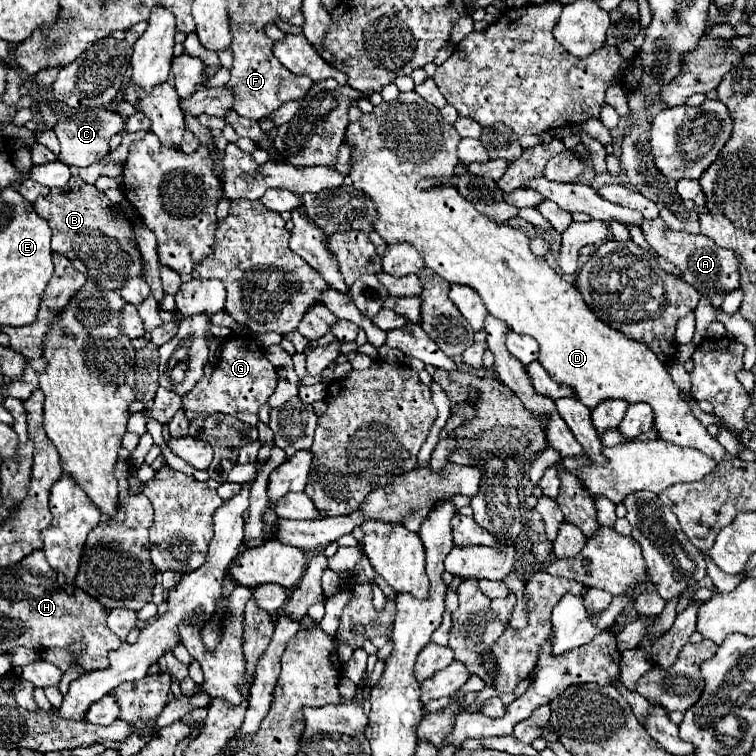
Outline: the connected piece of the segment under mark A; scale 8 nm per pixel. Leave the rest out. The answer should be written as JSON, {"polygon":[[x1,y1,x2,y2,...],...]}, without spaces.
{"polygon":[[661,218,643,220,641,232,659,256,681,268,683,280,693,284,695,288,725,288,727,292,733,292,739,286,739,260,735,252,717,246,709,236,669,230]]}

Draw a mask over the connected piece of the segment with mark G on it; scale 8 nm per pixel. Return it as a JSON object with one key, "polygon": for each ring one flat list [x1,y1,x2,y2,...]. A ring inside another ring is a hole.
{"polygon":[[227,338,221,344,219,358,213,368,211,378,203,378,185,398,181,410,185,412,187,420,193,418,207,418,211,414,223,412,229,416,239,418,241,422,255,426,259,416,257,410,261,404,269,400,277,386,277,368,267,360,267,352,251,338]]}

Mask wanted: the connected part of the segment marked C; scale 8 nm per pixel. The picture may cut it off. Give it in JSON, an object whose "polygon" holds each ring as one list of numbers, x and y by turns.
{"polygon":[[91,108,87,112,75,112,75,114,59,120,59,124,53,128,53,132,55,132,55,136,59,138,59,144,61,144,61,160,67,166,85,168,85,166,99,162,109,152,111,136,121,132,123,128,125,128,125,122,115,110]]}

